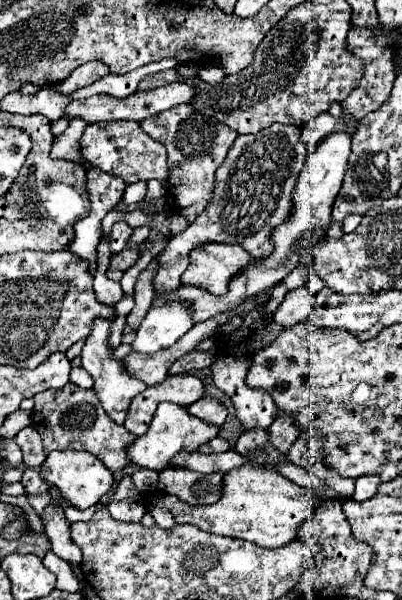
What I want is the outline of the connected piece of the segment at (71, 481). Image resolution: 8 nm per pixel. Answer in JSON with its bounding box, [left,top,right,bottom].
[41,451,113,509]

